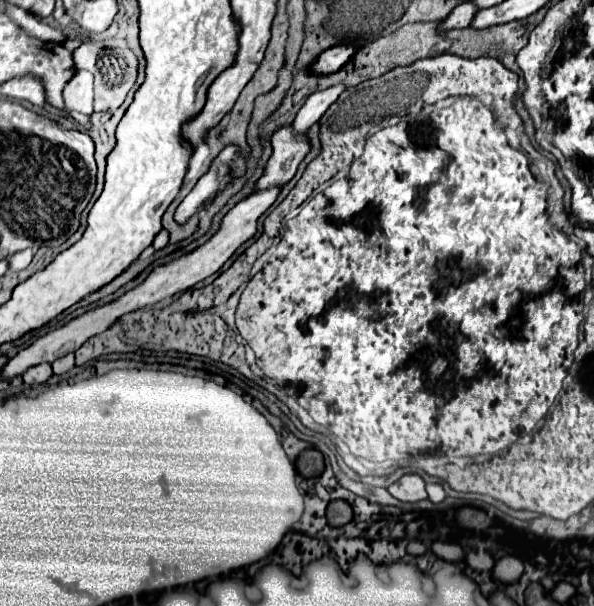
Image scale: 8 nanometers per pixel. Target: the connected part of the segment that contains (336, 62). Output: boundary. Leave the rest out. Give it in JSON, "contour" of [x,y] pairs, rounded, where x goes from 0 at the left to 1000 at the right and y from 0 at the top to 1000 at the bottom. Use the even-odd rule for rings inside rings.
{"contour":[[[559,76],[549,86],[542,86],[522,109],[519,119],[522,122],[556,122],[566,119],[569,112],[576,112],[576,106],[582,106],[582,99],[589,99],[589,92],[599,86],[599,79],[582,79],[582,76]]]}

